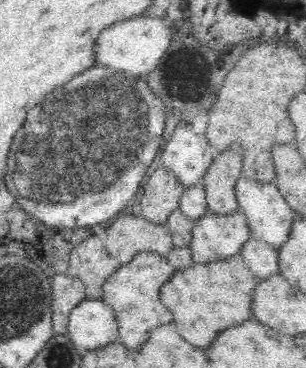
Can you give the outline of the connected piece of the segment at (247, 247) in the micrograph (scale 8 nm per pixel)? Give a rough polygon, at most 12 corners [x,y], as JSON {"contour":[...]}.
{"contour":[[250,236],[239,254],[259,279],[278,273],[277,249]]}

